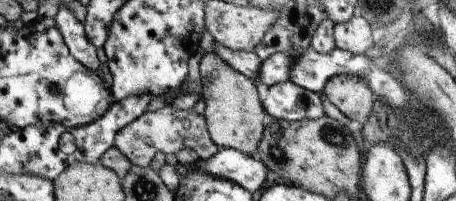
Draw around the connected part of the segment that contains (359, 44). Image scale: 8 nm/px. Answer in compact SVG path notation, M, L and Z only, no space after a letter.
M362 16L334 24L334 40L337 48L352 54L364 54L376 41L369 23Z

